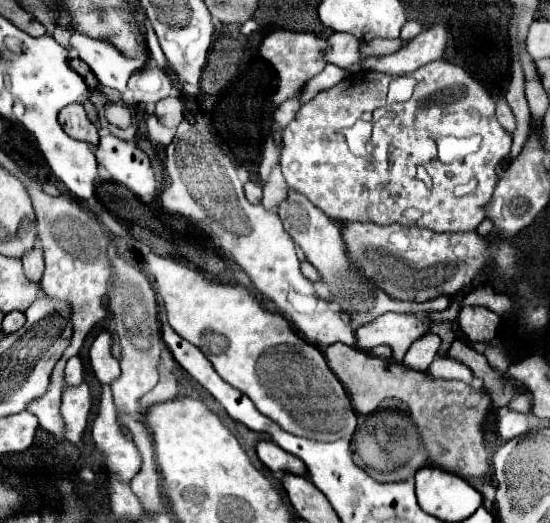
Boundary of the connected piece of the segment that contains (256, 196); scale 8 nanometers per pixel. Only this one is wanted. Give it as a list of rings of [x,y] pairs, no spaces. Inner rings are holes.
[[[248,181],[248,183],[244,185],[244,189],[246,189],[246,199],[248,199],[250,203],[258,205],[258,203],[262,201],[262,187],[260,187],[258,183],[252,183],[252,181]]]

